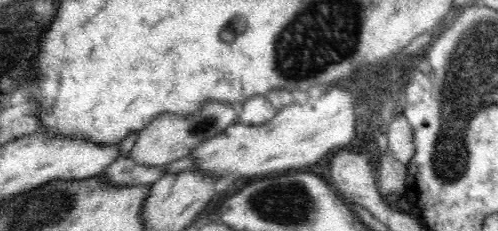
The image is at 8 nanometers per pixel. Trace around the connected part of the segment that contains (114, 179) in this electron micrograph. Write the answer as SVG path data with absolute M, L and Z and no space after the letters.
M121 156L111 166L107 166L99 177L105 177L111 185L151 185L166 174L165 170L165 166L143 166L131 160L131 156Z

